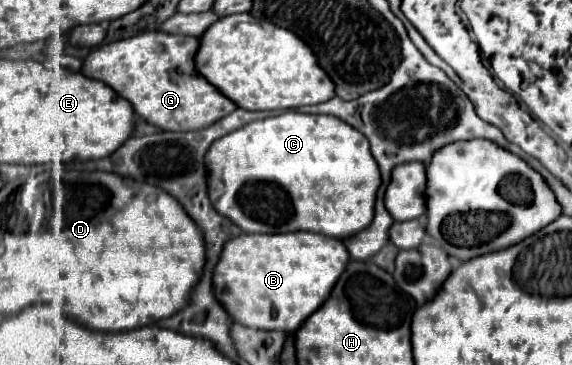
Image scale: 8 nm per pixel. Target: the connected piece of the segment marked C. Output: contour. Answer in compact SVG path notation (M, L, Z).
M287 111L287 113L277 115L277 117L253 121L247 127L241 127L239 131L233 131L231 135L225 135L223 139L217 139L209 147L205 161L207 161L207 195L211 199L211 205L215 207L215 211L219 211L219 215L225 215L233 223L237 223L237 227L241 227L245 233L313 231L313 233L323 233L323 235L329 235L329 237L345 239L345 237L351 237L351 235L363 231L373 221L375 195L377 195L377 189L381 185L379 167L377 167L377 163L375 163L375 159L369 151L367 137L363 133L359 133L357 129L353 129L349 123L345 123L341 119L335 119L333 115L305 115L305 113Z

